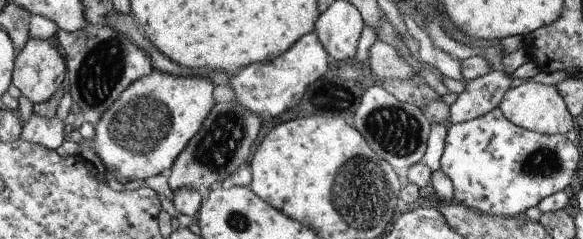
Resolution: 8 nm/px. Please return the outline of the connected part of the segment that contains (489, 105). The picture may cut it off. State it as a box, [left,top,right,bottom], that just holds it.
[447,71,512,126]

